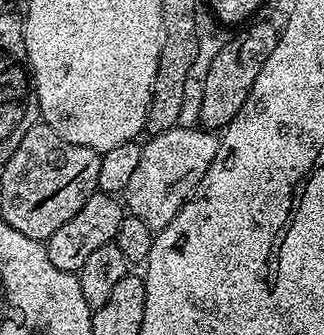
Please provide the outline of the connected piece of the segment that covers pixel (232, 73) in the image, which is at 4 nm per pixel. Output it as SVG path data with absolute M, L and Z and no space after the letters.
M255 22L237 29L233 33L237 34L228 43L225 41L221 45L210 64L210 72L206 72L206 89L202 91L199 121L203 129L220 132L232 123L242 104L246 104L246 96L250 96L250 88L254 88L254 80L258 80L258 72L262 72L262 64L266 64L270 52L274 52L277 27L272 27L268 22Z

